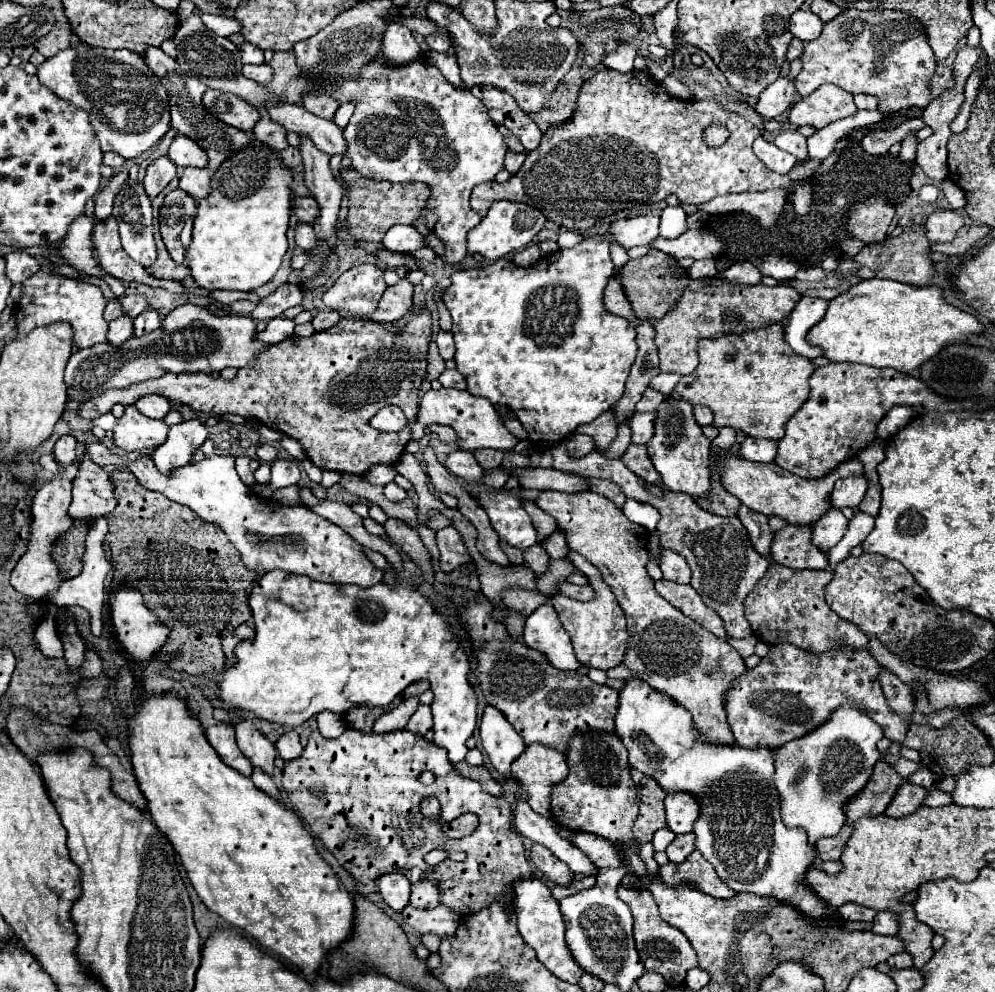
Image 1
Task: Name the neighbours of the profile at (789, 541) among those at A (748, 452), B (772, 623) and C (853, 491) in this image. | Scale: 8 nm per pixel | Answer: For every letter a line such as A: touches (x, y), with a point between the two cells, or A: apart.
A: apart
B: touches (798, 569)
C: apart

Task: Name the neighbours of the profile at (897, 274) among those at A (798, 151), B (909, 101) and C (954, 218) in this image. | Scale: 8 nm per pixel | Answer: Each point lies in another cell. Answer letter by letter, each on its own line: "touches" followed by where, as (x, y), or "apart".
A: apart
B: apart
C: touches (925, 232)

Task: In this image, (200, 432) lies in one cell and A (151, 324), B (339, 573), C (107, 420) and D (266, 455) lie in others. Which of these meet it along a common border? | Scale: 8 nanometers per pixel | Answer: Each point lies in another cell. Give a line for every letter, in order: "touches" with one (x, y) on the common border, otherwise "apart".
A: apart
B: touches (169, 471)
C: apart
D: apart

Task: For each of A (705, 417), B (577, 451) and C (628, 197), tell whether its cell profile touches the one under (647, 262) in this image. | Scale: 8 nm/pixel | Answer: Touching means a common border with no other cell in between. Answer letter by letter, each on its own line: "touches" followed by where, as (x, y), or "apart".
A: apart
B: apart
C: apart

